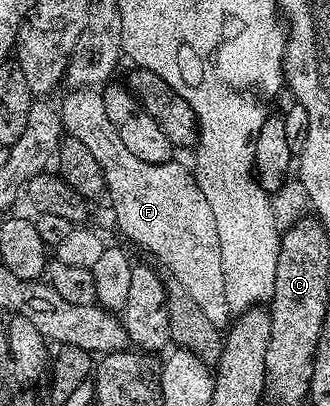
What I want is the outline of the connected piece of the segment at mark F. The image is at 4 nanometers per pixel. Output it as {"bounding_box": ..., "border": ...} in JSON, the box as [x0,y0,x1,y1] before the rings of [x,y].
{"bounding_box":[59,88,230,326],"border":[[[77,88],[69,93],[64,105],[59,106],[63,128],[67,136],[79,139],[94,154],[94,159],[102,163],[106,197],[112,200],[112,213],[121,231],[168,268],[170,276],[186,287],[186,295],[198,303],[210,323],[227,326],[230,310],[226,303],[218,227],[214,223],[214,211],[210,211],[210,203],[206,203],[198,187],[195,172],[189,166],[187,169],[179,159],[161,165],[138,159],[138,155],[118,139],[114,123],[106,116],[103,92],[95,88]]]}

